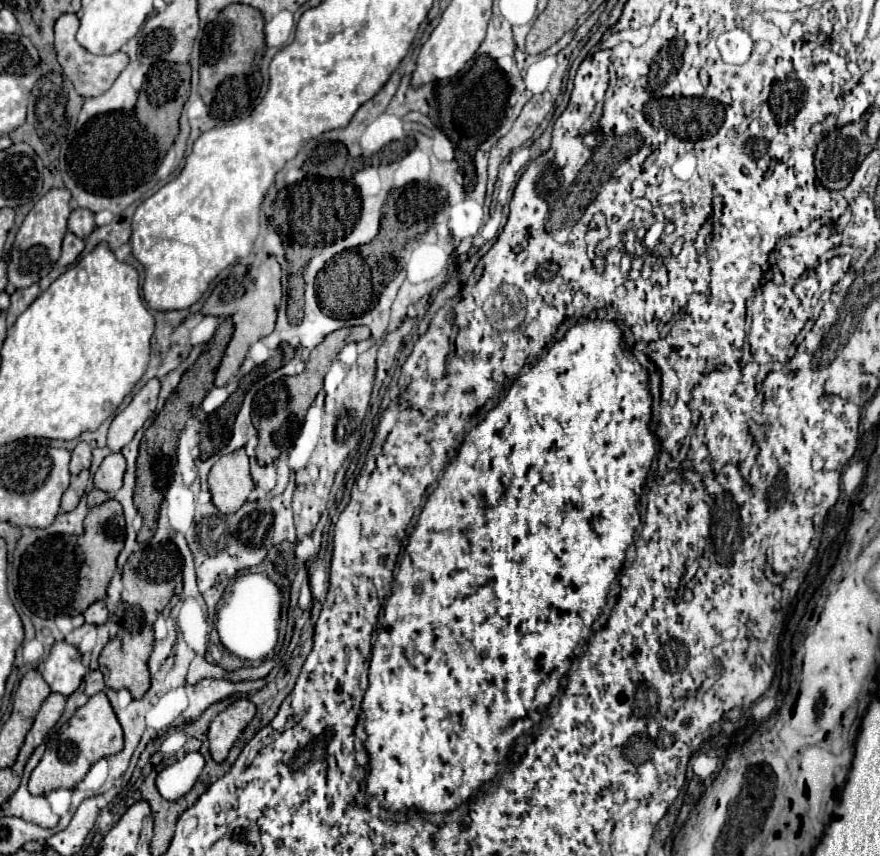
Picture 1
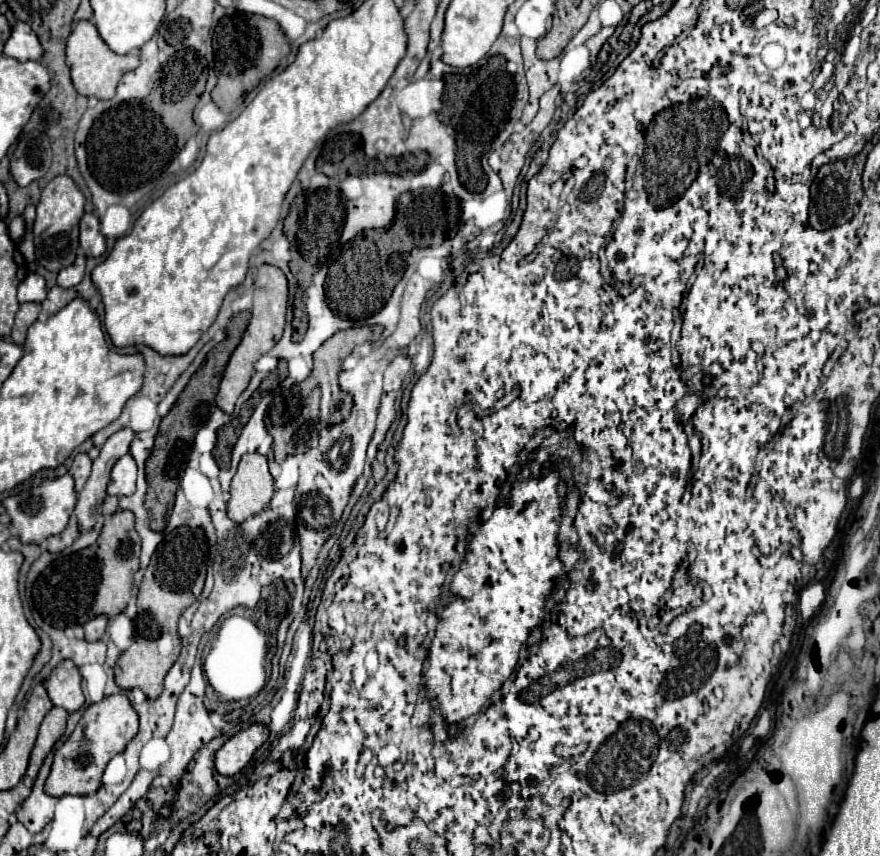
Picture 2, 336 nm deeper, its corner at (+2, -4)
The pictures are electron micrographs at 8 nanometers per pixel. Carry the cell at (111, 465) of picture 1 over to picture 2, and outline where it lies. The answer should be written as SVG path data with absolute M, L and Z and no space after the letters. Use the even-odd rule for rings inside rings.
M127 453L115 463L111 471L111 481L107 485L107 493L117 497L131 495L135 493L135 481L137 481L137 465L135 459Z

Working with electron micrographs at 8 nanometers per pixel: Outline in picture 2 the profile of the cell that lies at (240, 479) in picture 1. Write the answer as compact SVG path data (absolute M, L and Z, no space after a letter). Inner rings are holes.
M247 453L241 457L237 475L231 481L231 499L227 513L233 521L243 523L247 517L263 511L273 497L273 477L267 467L267 457Z

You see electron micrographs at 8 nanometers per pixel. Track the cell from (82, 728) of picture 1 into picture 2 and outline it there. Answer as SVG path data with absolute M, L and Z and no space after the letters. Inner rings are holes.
M125 695L105 697L101 703L95 703L85 709L79 729L69 737L61 749L57 749L51 765L51 773L45 783L45 791L53 797L61 795L91 795L99 789L103 771L111 757L125 751L127 743L139 731L139 715Z

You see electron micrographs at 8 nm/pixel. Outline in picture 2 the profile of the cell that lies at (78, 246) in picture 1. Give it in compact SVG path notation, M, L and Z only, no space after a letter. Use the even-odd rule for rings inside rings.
M79 251L79 253L77 253L75 263L59 271L57 285L59 285L59 287L63 287L63 289L75 287L75 285L83 279L83 273L85 273L85 253L83 253L83 251Z

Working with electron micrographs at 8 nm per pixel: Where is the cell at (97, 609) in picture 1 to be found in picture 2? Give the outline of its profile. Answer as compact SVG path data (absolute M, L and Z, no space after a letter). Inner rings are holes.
M99 615L99 617L91 619L91 621L87 621L87 623L83 625L83 627L85 627L85 639L87 639L87 641L99 641L99 639L103 639L107 621L109 621L109 619L107 619L105 615Z

